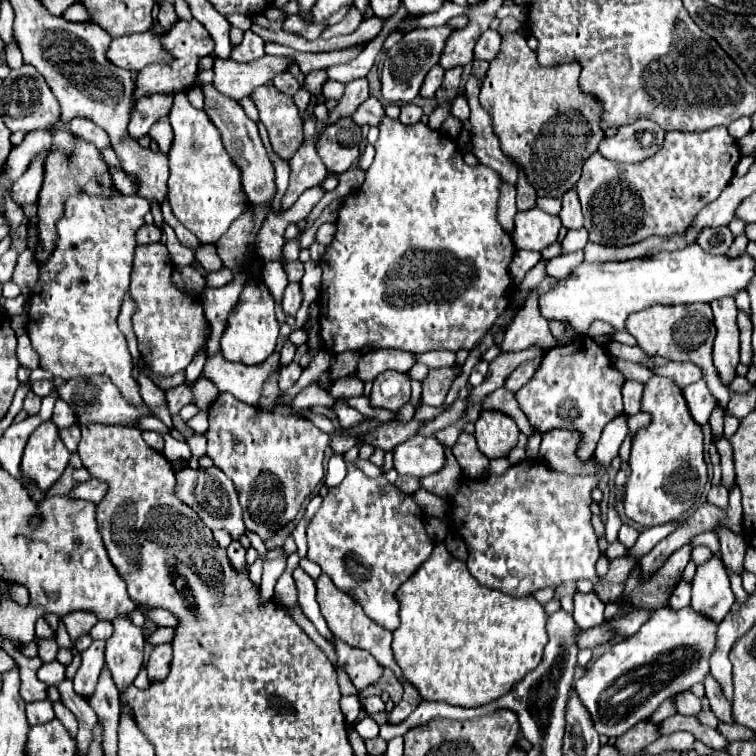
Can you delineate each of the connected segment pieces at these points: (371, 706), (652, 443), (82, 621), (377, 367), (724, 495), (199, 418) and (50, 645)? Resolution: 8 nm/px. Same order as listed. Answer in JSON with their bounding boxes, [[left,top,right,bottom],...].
[[361,696,385,714],[623,376,707,528],[63,612,97,642],[355,348,415,382],[707,482,729,508],[187,412,207,434],[37,640,59,662]]

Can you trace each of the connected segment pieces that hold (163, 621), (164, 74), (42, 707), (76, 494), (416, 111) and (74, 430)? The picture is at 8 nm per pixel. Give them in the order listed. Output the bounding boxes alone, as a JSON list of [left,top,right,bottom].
[[147,610,177,626],[131,20,213,110],[25,702,55,726],[71,480,107,504],[399,104,421,124],[61,426,81,452]]

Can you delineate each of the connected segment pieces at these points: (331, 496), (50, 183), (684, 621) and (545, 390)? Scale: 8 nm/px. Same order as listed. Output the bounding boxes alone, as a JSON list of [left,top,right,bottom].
[[307,448,433,630],[35,136,121,266],[575,606,717,736],[515,336,625,460]]

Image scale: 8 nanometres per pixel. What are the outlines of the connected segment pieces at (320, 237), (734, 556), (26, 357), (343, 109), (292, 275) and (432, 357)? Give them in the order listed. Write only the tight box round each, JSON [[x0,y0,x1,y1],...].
[[315,223,335,246],[713,524,747,576],[17,334,39,368],[327,78,369,124],[283,260,305,282],[415,350,455,368]]

